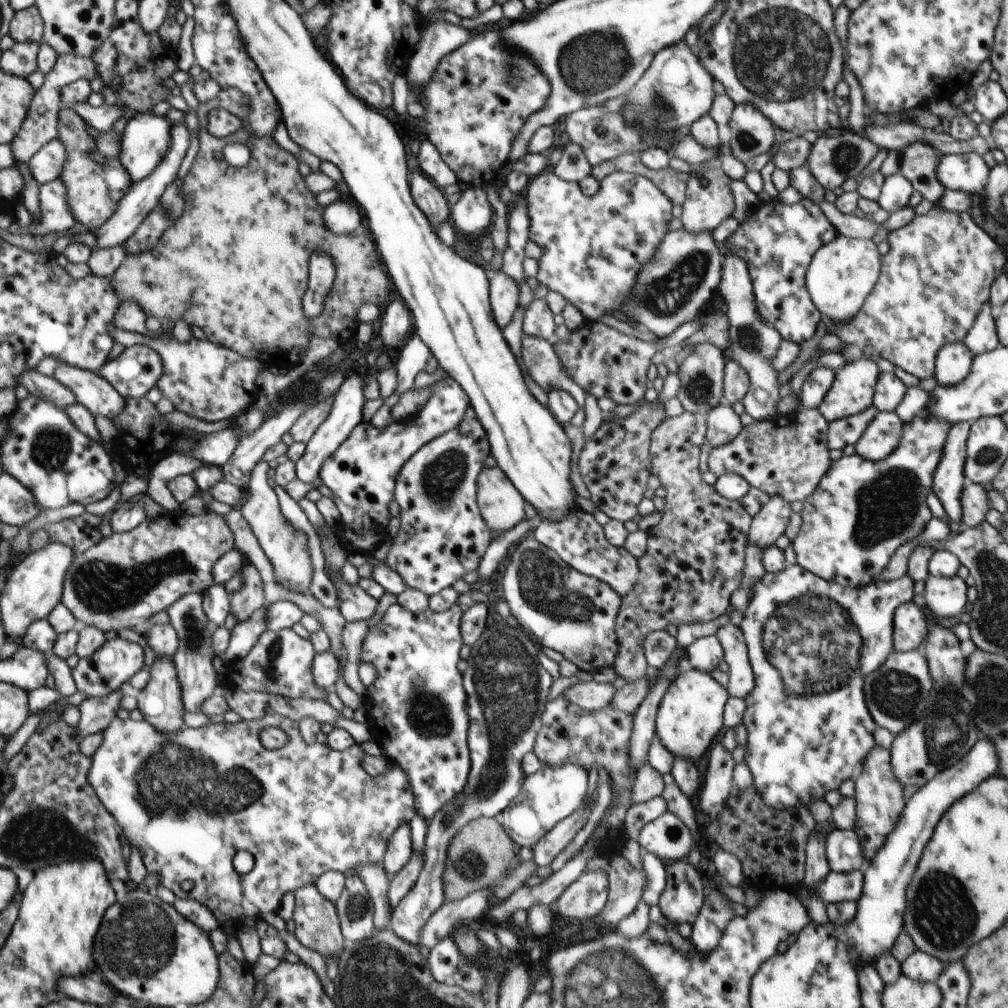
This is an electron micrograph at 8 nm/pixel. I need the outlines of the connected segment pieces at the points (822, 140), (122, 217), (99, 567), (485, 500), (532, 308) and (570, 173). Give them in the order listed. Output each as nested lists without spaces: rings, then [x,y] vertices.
[[[854,132],[818,136],[818,138],[811,138],[811,143],[808,168],[825,190],[832,191],[840,188],[848,178],[858,179],[862,170],[872,162],[880,150],[880,147],[870,139],[865,139],[862,135],[857,135]]]
[[[184,122],[182,124],[176,124],[176,126],[172,128],[171,145],[168,154],[152,171],[150,176],[147,176],[144,180],[132,183],[130,190],[124,195],[115,214],[112,215],[102,227],[97,228],[94,231],[96,238],[96,247],[94,248],[109,249],[123,245],[126,240],[136,232],[136,229],[142,224],[142,221],[146,216],[149,215],[149,212],[159,203],[162,194],[164,194],[165,188],[168,188],[168,185],[176,180],[178,168],[180,168],[180,164],[182,164],[182,159],[188,150],[189,144],[190,134],[186,124],[184,124]]]
[[[205,510],[199,515],[189,515],[188,513],[182,514],[182,516],[172,516],[172,514],[166,512],[159,518],[142,521],[142,524],[133,528],[130,532],[124,534],[112,533],[110,536],[104,537],[99,543],[91,546],[88,550],[85,550],[82,554],[79,554],[74,558],[74,562],[71,564],[67,578],[65,580],[64,588],[62,588],[62,604],[74,615],[74,618],[78,621],[79,625],[88,625],[89,627],[97,628],[104,634],[108,631],[119,631],[122,628],[134,628],[134,626],[140,626],[140,624],[148,624],[148,619],[154,616],[156,612],[161,610],[167,610],[171,604],[174,604],[178,599],[184,595],[190,593],[203,593],[211,588],[214,584],[214,578],[212,577],[212,568],[216,561],[226,552],[235,548],[235,535],[231,531],[231,527],[227,524],[226,517],[222,516],[211,510]]]
[[[498,465],[480,472],[477,503],[492,531],[509,531],[525,520],[525,498]]]
[[[534,299],[526,308],[523,316],[523,332],[526,335],[543,338],[552,344],[558,340],[554,329],[554,313],[545,299]]]
[[[569,144],[558,164],[551,168],[562,180],[578,184],[586,175],[591,174],[591,164],[580,145]]]

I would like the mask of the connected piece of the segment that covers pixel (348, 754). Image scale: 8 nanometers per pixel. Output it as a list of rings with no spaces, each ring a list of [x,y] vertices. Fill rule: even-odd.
[[[268,713],[264,718],[255,721],[241,721],[239,723],[213,723],[211,720],[205,726],[199,728],[184,728],[176,734],[156,730],[146,720],[135,721],[133,719],[121,720],[116,718],[103,730],[103,741],[98,750],[91,756],[90,781],[99,795],[99,799],[107,807],[108,812],[118,820],[124,838],[132,849],[139,850],[144,866],[149,874],[156,874],[158,884],[172,890],[178,899],[194,899],[205,904],[215,913],[220,925],[224,920],[237,920],[242,922],[254,922],[267,912],[278,912],[282,897],[289,892],[295,893],[308,883],[314,882],[321,874],[338,871],[351,874],[356,867],[362,864],[381,863],[384,853],[387,851],[387,842],[392,833],[405,820],[406,810],[413,808],[413,792],[408,782],[406,773],[396,764],[389,762],[389,769],[380,776],[369,775],[363,767],[365,752],[358,743],[350,748],[337,751],[327,744],[314,743],[307,745],[299,733],[299,723],[288,717]],[[274,726],[281,728],[287,734],[289,742],[277,750],[268,750],[260,743],[259,733],[264,728]],[[239,850],[247,850],[254,857],[255,863],[252,870],[246,874],[240,874],[232,865],[232,858]]]

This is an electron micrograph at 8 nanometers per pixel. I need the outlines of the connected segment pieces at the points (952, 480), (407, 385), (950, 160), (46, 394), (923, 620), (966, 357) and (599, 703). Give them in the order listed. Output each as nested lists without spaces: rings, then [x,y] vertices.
[[[969,422],[954,423],[945,442],[943,455],[933,476],[932,492],[940,499],[950,519],[962,525],[961,496],[966,478],[964,465]]]
[[[411,334],[405,344],[395,353],[393,364],[397,370],[396,394],[404,394],[413,388],[418,373],[424,371],[426,362],[433,354],[422,339]]]
[[[979,154],[944,155],[936,167],[937,179],[946,189],[986,195],[990,169]]]
[[[37,370],[20,375],[19,384],[24,385],[29,394],[42,397],[58,407],[66,408],[77,401],[74,392],[68,386],[61,385],[54,377],[42,375]]]
[[[913,601],[901,604],[893,618],[894,651],[906,652],[919,649],[929,633],[930,616]]]
[[[963,342],[944,345],[935,358],[937,384],[949,387],[962,382],[970,372],[973,357]]]
[[[594,680],[573,685],[564,696],[584,710],[599,711],[610,706],[615,692],[612,683],[597,683]]]

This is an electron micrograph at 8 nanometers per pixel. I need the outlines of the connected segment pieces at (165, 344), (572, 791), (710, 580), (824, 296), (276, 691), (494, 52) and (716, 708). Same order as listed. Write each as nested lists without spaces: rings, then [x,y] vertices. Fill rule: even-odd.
[[[110,324],[108,332],[125,348],[147,344],[159,352],[159,355],[163,357],[164,368],[163,376],[158,382],[160,392],[174,403],[176,410],[190,416],[209,423],[236,418],[236,414],[246,412],[248,406],[261,393],[256,385],[256,376],[268,366],[263,366],[260,361],[240,356],[232,349],[196,339],[194,336],[190,342],[185,343],[175,339],[173,334],[170,340],[166,340],[166,334],[162,334],[161,331],[158,337],[147,337],[117,329],[113,324]]]
[[[568,763],[553,767],[543,764],[538,772],[526,775],[518,796],[501,812],[501,825],[518,849],[532,849],[558,822],[582,808],[586,792],[588,772],[580,765]]]
[[[688,411],[680,416],[666,417],[651,434],[651,474],[658,476],[661,486],[666,489],[663,519],[648,530],[646,552],[637,559],[639,573],[626,597],[621,597],[622,608],[616,624],[619,651],[613,668],[617,676],[628,683],[640,680],[650,671],[645,662],[643,642],[648,633],[665,629],[664,624],[690,624],[690,622],[710,622],[722,616],[730,605],[733,592],[740,586],[745,565],[745,548],[752,517],[741,501],[730,500],[719,495],[715,485],[707,484],[698,469],[700,448],[706,440],[706,416]]]
[[[838,234],[815,252],[805,276],[805,285],[825,321],[847,323],[860,312],[881,273],[882,259],[876,245],[872,239],[853,239]]]
[[[292,627],[278,632],[266,630],[252,650],[245,657],[236,660],[236,688],[245,693],[256,691],[289,699],[322,699],[327,702],[329,692],[315,683],[312,672],[315,653],[311,640],[299,636]]]
[[[499,24],[460,45],[449,55],[444,55],[438,61],[429,83],[421,88],[421,95],[417,96],[424,107],[424,137],[434,144],[442,160],[455,172],[457,183],[468,188],[487,188],[498,182],[515,136],[524,121],[546,104],[551,91],[546,75],[515,46],[506,47],[498,28]]]
[[[692,669],[681,672],[660,701],[656,715],[656,735],[673,756],[699,764],[712,740],[722,733],[723,712],[728,691],[711,674]]]

